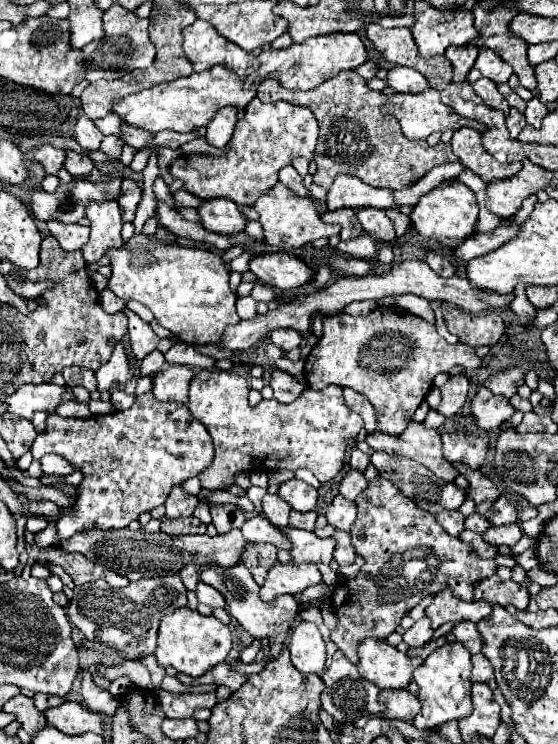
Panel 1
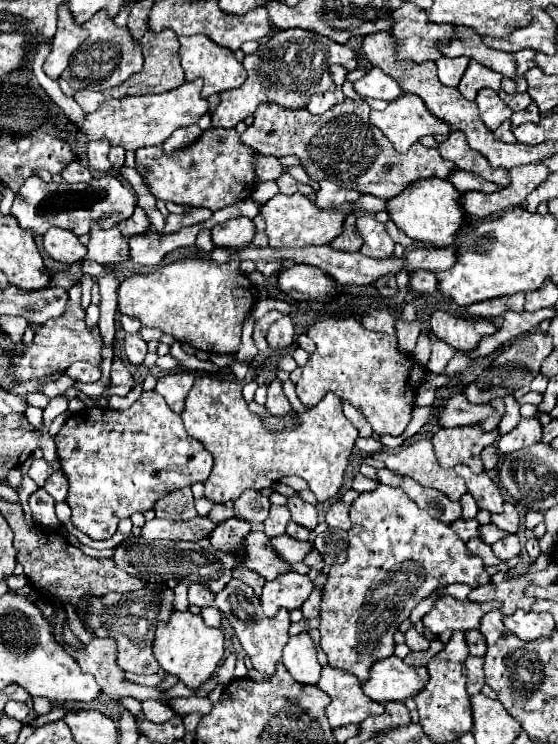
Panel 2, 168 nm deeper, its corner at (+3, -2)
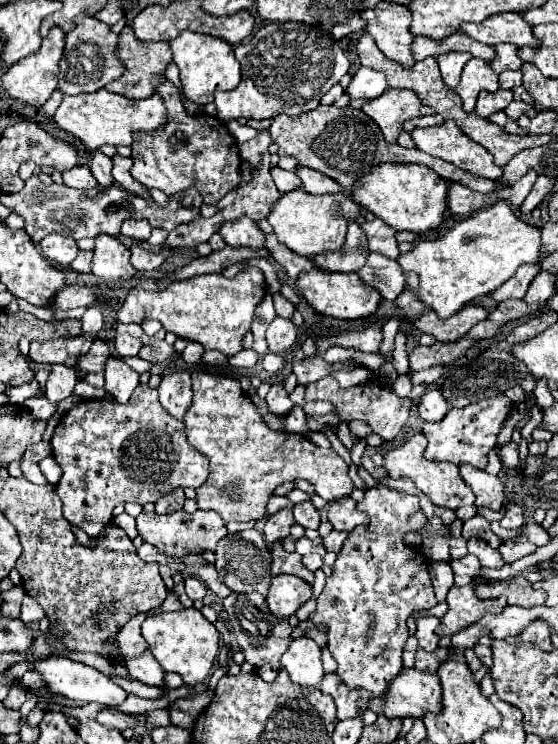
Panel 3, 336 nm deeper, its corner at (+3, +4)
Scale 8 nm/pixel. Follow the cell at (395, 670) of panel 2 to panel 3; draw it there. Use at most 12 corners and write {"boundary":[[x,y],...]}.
{"boundary":[[403,669],[385,693],[385,717],[441,713],[435,673]]}

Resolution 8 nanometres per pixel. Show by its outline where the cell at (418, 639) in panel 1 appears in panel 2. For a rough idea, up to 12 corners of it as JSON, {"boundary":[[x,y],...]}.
{"boundary":[[415,627],[405,633],[411,651],[429,649],[429,639],[417,633]]}

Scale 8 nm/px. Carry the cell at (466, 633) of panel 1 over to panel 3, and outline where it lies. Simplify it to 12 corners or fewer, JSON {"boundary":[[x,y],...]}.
{"boundary":[[491,639],[477,641],[473,651],[489,669],[493,665]]}

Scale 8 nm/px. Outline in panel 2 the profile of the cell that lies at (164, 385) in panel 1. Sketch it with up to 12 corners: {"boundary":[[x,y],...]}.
{"boundary":[[191,373],[157,379],[155,391],[181,413],[193,385]]}

